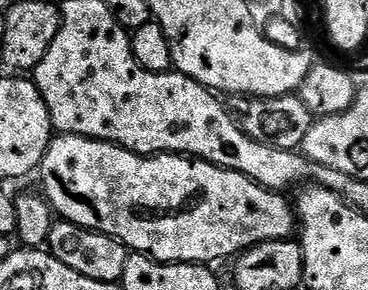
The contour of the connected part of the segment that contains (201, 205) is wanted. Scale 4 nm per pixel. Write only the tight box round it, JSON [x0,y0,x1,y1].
[38,135,298,265]

